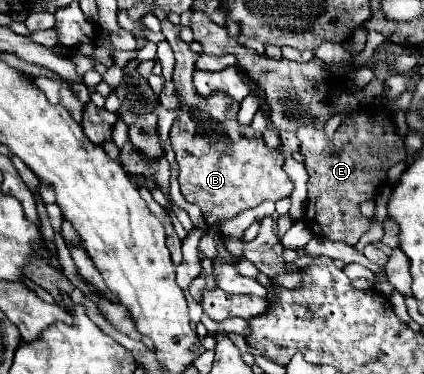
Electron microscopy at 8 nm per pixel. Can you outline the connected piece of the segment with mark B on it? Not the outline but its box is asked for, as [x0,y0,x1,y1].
[162,21,294,227]

